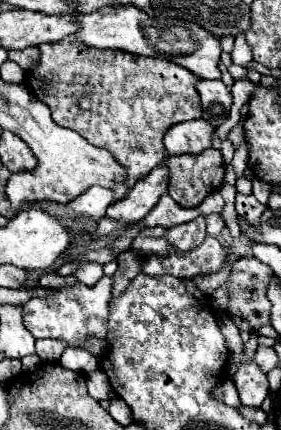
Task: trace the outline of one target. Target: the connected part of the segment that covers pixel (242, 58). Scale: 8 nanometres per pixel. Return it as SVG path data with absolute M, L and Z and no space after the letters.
M237 35L235 37L235 45L233 45L233 51L231 51L231 57L233 57L235 65L243 65L243 67L253 59L251 57L251 47L247 45L245 35Z

